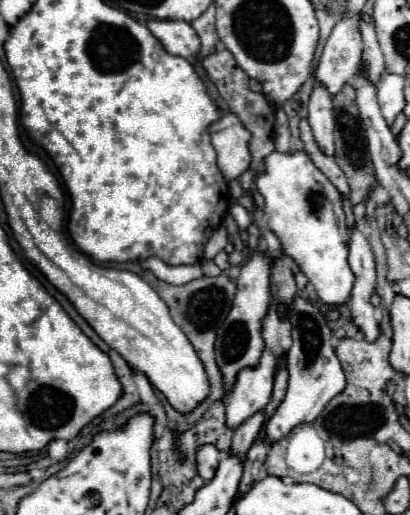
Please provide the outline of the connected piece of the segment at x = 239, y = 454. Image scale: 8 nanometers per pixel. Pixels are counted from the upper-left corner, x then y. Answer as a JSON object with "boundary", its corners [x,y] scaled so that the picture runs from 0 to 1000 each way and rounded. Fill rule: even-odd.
{"boundary":[[[622,802],[612,814],[602,814],[583,833],[573,833],[568,852],[563,852],[563,872],[559,883],[578,887],[588,899],[598,899],[602,891],[602,876],[612,868],[612,860],[622,856],[622,845],[632,841],[632,829],[641,825],[646,810],[641,802]]]}

